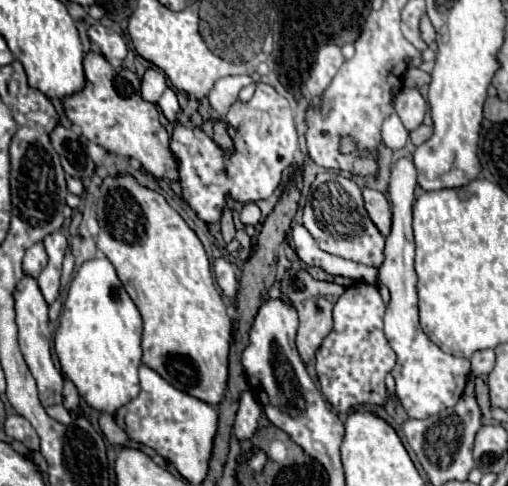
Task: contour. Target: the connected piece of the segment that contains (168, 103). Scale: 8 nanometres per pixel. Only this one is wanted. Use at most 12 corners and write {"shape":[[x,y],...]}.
{"shape":[[165,89],[157,101],[169,121],[175,121],[179,111],[177,95]]}

